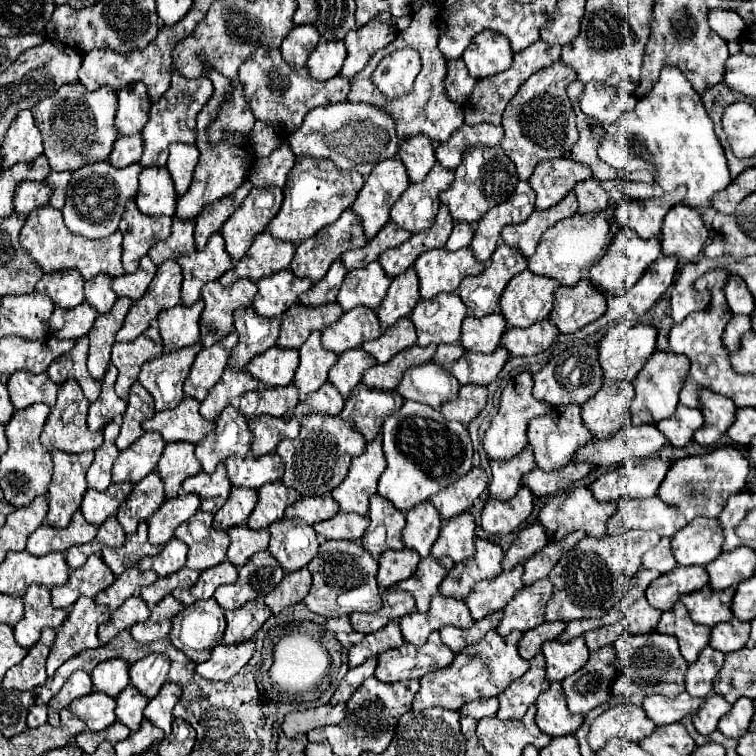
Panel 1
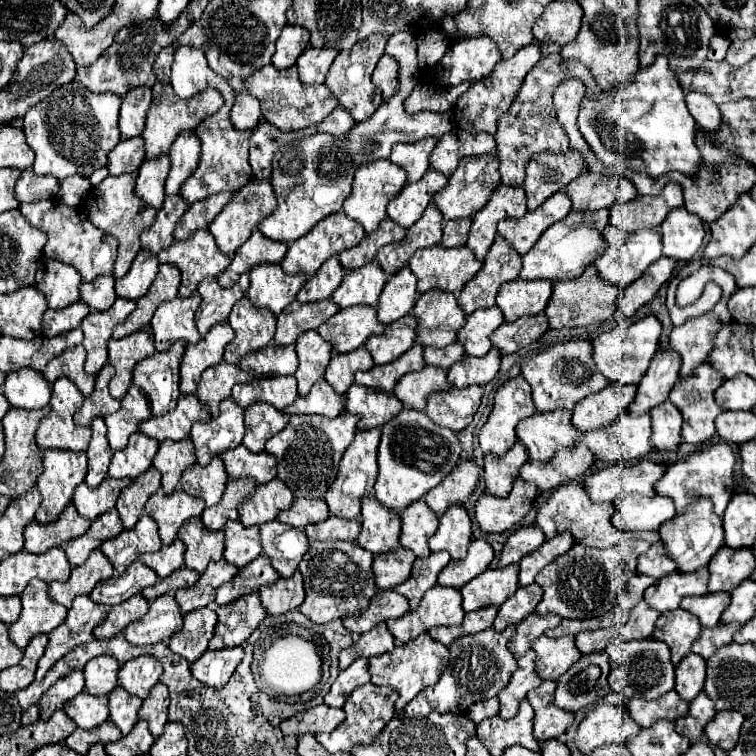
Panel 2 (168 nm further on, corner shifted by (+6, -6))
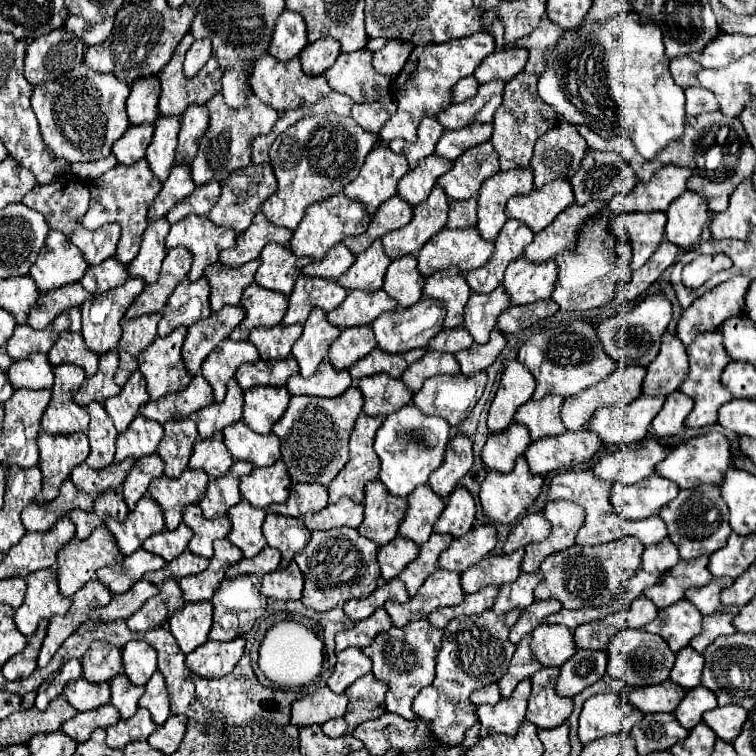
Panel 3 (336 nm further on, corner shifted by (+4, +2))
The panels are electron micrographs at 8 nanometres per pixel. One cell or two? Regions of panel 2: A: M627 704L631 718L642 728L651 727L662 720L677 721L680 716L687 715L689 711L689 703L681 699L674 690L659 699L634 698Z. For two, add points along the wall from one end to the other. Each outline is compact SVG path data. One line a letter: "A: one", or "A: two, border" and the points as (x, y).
A: one

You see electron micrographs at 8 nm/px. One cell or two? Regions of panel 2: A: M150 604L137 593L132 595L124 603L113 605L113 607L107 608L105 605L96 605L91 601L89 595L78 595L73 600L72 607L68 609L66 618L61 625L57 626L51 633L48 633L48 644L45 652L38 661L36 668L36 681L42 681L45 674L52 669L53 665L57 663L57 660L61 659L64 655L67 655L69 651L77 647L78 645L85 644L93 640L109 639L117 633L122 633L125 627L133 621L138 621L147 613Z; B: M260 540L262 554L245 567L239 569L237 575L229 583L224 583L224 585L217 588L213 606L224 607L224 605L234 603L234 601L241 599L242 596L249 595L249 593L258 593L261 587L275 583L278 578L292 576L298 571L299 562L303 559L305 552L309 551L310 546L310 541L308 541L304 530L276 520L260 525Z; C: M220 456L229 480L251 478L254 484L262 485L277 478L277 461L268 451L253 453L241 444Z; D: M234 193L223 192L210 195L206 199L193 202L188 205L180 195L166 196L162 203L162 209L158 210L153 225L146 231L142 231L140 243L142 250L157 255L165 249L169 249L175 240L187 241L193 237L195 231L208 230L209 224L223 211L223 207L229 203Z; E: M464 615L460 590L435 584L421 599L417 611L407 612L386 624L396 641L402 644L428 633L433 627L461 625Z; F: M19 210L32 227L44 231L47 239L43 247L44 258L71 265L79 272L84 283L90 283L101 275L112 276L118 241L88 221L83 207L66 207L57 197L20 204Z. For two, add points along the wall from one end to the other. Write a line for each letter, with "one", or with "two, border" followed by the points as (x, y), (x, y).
A: two, border (109, 608), (105, 617), (92, 629), (94, 637)
B: two, border (262, 554), (268, 558), (270, 564), (280, 577)
C: one
D: two, border (188, 205), (173, 231), (175, 239)
E: one
F: one

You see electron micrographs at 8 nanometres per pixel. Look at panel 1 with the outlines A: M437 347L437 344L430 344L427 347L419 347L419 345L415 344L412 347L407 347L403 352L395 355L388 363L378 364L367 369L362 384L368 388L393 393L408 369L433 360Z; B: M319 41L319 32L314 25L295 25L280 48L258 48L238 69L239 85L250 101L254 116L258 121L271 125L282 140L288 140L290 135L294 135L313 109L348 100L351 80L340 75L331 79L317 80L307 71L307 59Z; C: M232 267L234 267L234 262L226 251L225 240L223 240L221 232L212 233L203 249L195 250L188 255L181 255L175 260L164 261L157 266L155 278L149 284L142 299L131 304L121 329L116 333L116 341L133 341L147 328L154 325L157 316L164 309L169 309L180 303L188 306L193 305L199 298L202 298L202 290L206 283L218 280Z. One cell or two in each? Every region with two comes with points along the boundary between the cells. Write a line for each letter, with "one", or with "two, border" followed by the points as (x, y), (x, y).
A: one
B: two, border (280, 48), (280, 55), (287, 63), (293, 66), (305, 66)
C: two, border (176, 260), (182, 274), (179, 293), (181, 302)

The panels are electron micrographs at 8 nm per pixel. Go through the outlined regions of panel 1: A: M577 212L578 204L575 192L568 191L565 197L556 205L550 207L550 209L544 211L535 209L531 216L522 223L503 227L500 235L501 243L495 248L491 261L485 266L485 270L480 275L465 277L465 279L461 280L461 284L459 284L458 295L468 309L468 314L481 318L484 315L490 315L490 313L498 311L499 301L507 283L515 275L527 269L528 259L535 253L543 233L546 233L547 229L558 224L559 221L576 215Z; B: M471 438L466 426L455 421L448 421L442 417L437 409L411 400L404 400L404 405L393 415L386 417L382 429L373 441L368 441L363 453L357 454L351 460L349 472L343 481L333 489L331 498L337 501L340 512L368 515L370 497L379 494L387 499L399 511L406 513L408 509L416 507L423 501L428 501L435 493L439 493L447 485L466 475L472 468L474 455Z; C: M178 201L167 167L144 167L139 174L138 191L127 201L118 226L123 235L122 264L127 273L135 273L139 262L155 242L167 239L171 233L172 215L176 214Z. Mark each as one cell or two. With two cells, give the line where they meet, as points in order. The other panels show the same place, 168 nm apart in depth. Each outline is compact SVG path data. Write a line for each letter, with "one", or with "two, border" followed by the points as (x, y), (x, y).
A: two, border (501, 242), (504, 241), (513, 246), (527, 259)
B: two, border (379, 434), (382, 438), (385, 467), (377, 479), (376, 493)
C: two, border (134, 198), (136, 206), (144, 214), (171, 216)

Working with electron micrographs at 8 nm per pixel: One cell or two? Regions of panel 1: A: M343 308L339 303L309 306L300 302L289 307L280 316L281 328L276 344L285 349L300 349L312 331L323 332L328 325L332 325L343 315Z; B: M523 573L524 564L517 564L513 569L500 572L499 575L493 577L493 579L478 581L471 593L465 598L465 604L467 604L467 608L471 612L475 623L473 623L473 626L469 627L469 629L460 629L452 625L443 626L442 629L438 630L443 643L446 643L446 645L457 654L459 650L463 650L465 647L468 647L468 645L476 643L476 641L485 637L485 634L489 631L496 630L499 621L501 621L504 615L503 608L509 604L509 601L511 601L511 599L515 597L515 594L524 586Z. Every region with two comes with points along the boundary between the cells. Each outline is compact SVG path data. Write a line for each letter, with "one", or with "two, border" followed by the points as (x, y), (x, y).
A: one
B: two, border (502, 610), (489, 612), (475, 621)

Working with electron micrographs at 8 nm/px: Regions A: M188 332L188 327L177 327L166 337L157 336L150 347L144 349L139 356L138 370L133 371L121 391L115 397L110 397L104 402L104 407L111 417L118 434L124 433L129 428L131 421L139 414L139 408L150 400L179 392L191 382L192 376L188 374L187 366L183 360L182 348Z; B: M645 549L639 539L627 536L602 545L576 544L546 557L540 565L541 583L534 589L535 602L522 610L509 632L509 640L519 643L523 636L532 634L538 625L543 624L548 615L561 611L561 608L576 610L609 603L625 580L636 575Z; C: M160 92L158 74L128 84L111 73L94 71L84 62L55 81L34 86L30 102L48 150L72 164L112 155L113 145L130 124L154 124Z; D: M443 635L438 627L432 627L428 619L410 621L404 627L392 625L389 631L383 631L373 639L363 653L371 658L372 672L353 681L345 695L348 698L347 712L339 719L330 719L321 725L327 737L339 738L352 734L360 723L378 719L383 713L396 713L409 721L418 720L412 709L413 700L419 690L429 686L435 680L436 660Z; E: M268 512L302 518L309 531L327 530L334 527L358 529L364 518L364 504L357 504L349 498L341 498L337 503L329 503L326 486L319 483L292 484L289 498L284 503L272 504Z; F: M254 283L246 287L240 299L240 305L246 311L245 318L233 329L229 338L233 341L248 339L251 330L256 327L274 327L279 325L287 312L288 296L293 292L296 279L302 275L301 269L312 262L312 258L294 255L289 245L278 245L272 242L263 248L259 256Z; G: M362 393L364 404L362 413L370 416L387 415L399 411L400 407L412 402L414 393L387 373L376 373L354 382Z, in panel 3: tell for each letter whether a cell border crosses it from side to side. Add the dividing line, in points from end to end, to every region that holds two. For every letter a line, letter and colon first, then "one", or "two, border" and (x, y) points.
A: two, border (138, 369), (145, 379), (146, 390), (150, 399)
B: two, border (535, 600), (556, 598), (562, 607)
C: two, border (130, 84), (128, 95), (125, 99), (125, 111), (127, 120), (130, 123)
D: two, border (371, 673), (386, 684), (384, 703), (387, 711)
E: two, border (330, 503), (320, 510), (306, 512), (301, 517)
F: two, border (254, 282), (266, 288), (282, 292), (287, 296)
G: one

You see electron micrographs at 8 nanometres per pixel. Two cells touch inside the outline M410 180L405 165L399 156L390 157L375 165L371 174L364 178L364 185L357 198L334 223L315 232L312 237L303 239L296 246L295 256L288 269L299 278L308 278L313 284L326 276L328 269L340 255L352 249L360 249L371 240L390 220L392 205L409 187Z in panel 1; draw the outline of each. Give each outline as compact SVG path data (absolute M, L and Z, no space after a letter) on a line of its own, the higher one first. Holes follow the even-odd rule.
M399 156L390 157L380 161L375 165L371 174L364 178L364 185L357 194L357 198L352 204L352 209L357 216L360 216L364 233L368 240L371 240L381 228L390 220L390 211L392 205L398 201L399 197L409 187L410 180L405 165Z
M349 207L334 223L319 229L312 237L303 239L296 246L295 256L288 269L299 278L308 278L313 284L317 283L326 276L332 263L340 259L341 254L352 249L360 249L367 244L367 240L360 216L356 215L352 207Z

